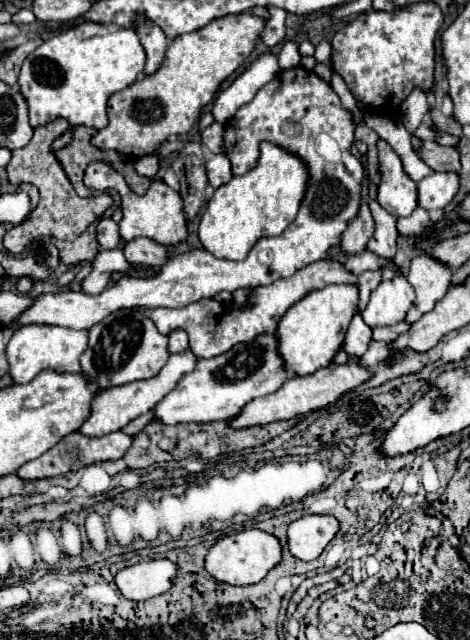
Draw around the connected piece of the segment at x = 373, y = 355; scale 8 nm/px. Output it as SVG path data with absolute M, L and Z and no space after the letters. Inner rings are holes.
M370 341L370 347L368 347L368 351L360 357L360 361L362 361L362 365L366 365L366 367L376 367L378 363L386 361L386 359L388 359L390 355L394 355L394 353L402 353L402 351L394 351L388 343Z

